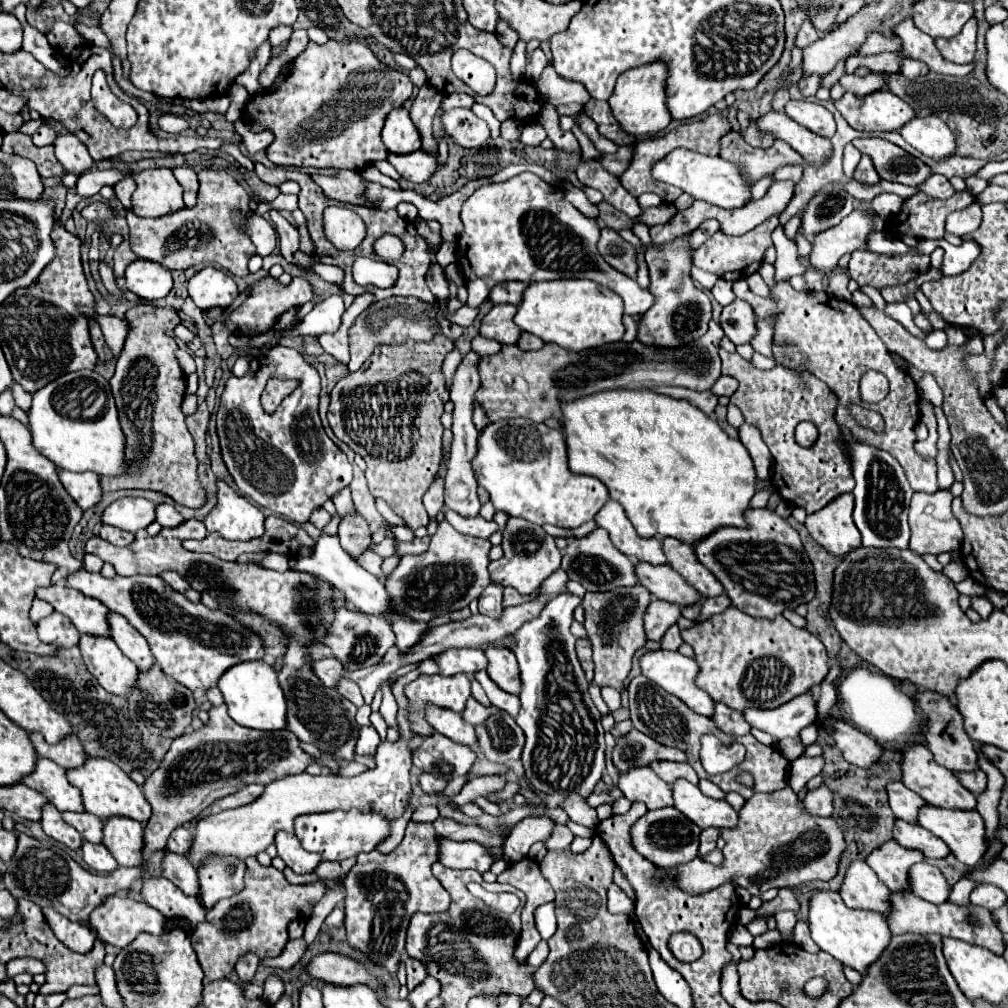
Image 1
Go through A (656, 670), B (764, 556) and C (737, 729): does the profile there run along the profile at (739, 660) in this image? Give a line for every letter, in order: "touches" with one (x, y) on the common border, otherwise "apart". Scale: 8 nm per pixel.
A: touches (700, 687)
B: touches (753, 615)
C: touches (729, 707)

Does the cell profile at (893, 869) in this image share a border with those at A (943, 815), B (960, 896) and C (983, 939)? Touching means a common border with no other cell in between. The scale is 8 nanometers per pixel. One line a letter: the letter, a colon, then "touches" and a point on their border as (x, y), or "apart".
A: apart
B: apart
C: touches (901, 892)

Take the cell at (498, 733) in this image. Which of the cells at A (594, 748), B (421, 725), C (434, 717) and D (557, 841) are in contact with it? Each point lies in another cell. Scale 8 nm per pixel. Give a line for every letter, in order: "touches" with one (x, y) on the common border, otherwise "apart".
A: touches (524, 737)
B: touches (465, 704)
C: touches (472, 727)
D: apart

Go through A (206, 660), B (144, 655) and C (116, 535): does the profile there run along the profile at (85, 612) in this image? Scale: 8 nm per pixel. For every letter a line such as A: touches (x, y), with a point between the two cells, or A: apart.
A: touches (87, 595)
B: touches (109, 624)
C: apart

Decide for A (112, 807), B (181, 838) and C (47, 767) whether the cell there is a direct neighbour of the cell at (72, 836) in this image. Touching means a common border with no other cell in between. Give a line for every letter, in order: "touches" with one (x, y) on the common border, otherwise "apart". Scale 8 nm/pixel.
A: apart
B: apart
C: touches (55, 806)

